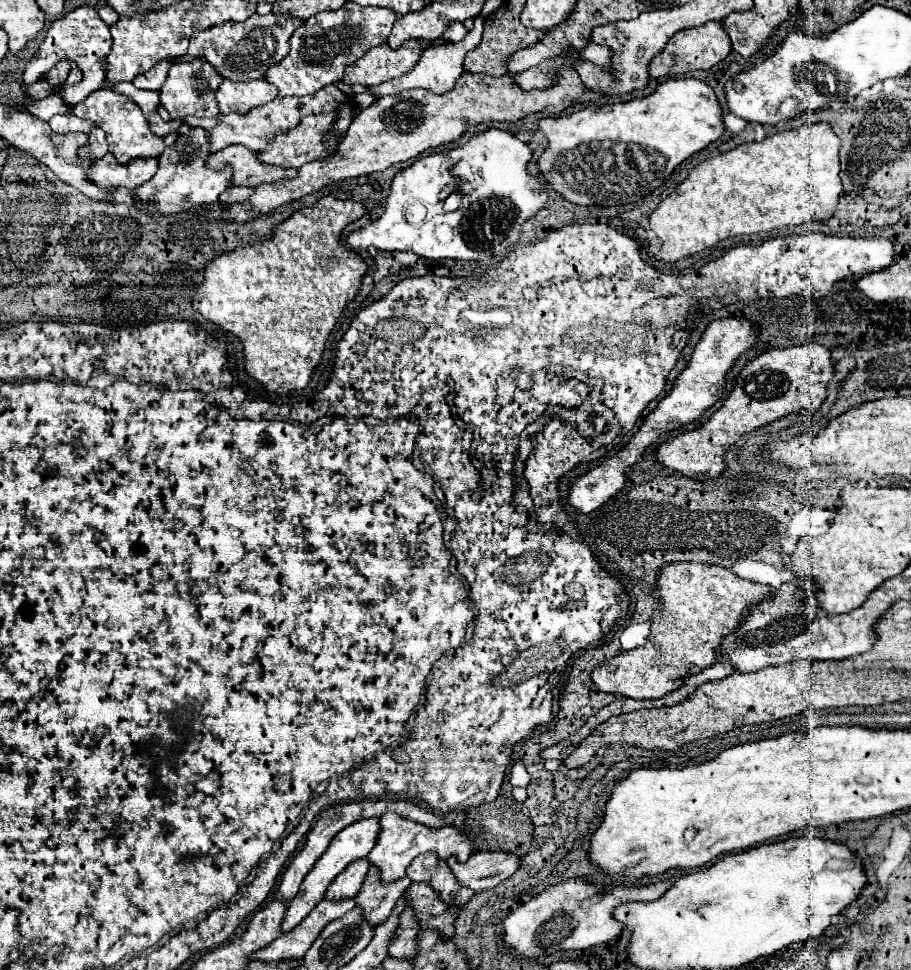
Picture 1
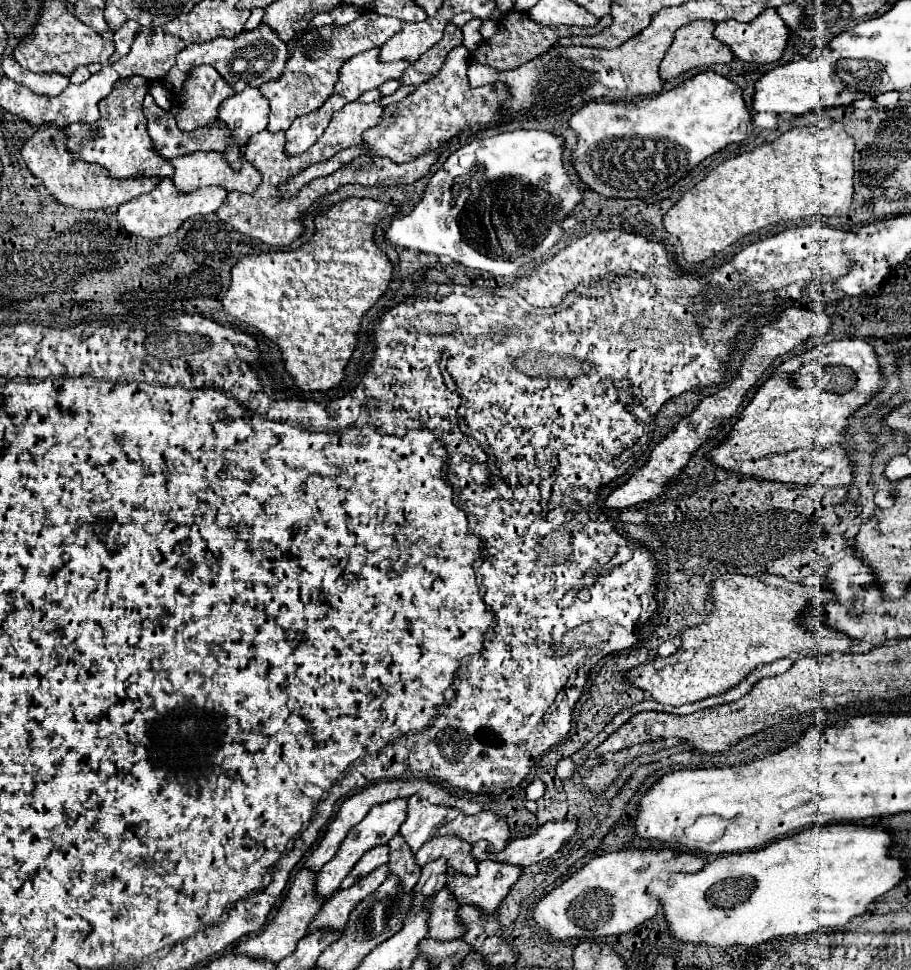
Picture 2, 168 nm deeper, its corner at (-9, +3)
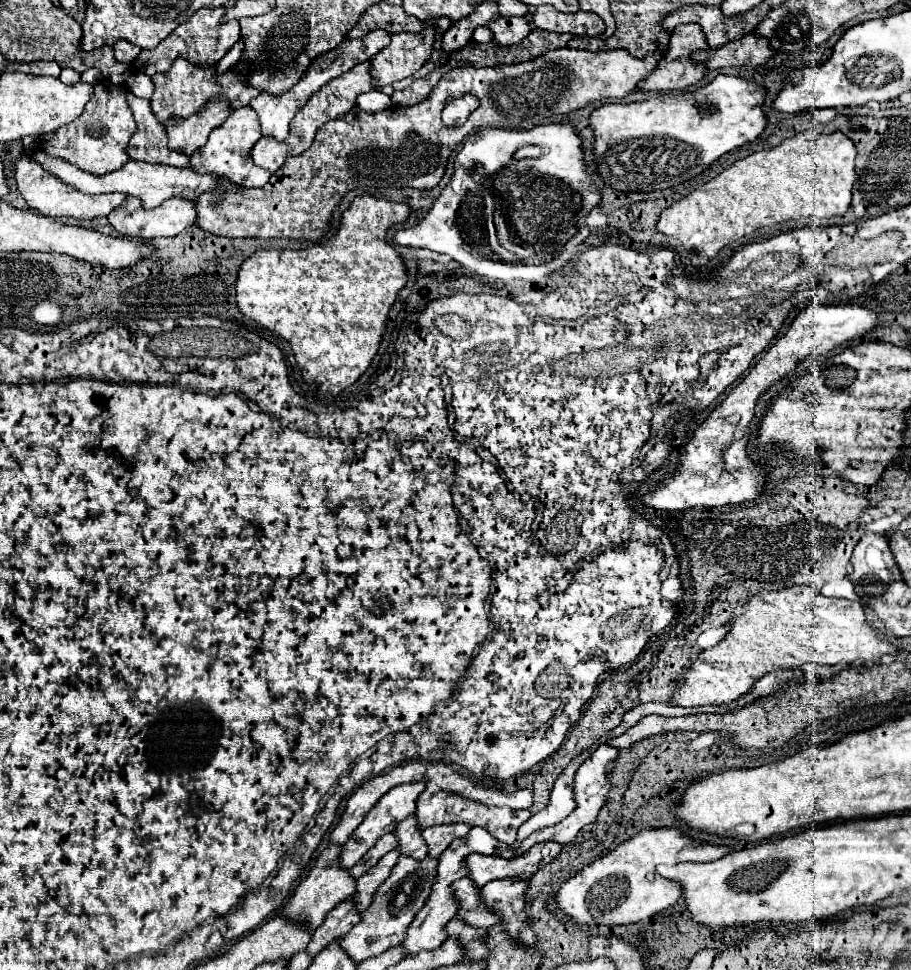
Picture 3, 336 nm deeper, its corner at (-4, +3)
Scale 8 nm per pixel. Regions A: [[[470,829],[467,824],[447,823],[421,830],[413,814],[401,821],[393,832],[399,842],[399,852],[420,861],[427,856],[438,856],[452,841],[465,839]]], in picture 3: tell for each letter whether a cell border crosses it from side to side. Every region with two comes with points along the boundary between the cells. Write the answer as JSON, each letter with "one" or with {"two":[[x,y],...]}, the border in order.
{"A":{"two":[[422,830],[421,835],[426,844],[427,855]]}}

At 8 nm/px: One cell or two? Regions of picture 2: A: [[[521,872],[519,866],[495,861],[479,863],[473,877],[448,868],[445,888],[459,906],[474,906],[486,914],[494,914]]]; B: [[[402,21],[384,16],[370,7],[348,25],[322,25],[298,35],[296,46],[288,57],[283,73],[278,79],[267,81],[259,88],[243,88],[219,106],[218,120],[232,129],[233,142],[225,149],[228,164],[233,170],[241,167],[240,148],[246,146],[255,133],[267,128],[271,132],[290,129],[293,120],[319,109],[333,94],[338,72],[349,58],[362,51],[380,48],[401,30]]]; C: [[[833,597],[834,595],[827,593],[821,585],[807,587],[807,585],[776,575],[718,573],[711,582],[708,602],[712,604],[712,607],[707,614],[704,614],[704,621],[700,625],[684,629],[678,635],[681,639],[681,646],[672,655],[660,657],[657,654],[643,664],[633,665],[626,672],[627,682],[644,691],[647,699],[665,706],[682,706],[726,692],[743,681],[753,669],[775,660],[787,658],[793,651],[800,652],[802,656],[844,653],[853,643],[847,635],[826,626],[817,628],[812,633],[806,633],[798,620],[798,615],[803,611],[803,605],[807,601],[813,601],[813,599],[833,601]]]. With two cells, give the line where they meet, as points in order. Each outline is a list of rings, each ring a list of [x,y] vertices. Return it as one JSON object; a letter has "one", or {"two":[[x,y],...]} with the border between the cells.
{"A":"one","B":{"two":[[259,88],[258,90],[267,100],[269,107],[267,127]]},"C":"one"}

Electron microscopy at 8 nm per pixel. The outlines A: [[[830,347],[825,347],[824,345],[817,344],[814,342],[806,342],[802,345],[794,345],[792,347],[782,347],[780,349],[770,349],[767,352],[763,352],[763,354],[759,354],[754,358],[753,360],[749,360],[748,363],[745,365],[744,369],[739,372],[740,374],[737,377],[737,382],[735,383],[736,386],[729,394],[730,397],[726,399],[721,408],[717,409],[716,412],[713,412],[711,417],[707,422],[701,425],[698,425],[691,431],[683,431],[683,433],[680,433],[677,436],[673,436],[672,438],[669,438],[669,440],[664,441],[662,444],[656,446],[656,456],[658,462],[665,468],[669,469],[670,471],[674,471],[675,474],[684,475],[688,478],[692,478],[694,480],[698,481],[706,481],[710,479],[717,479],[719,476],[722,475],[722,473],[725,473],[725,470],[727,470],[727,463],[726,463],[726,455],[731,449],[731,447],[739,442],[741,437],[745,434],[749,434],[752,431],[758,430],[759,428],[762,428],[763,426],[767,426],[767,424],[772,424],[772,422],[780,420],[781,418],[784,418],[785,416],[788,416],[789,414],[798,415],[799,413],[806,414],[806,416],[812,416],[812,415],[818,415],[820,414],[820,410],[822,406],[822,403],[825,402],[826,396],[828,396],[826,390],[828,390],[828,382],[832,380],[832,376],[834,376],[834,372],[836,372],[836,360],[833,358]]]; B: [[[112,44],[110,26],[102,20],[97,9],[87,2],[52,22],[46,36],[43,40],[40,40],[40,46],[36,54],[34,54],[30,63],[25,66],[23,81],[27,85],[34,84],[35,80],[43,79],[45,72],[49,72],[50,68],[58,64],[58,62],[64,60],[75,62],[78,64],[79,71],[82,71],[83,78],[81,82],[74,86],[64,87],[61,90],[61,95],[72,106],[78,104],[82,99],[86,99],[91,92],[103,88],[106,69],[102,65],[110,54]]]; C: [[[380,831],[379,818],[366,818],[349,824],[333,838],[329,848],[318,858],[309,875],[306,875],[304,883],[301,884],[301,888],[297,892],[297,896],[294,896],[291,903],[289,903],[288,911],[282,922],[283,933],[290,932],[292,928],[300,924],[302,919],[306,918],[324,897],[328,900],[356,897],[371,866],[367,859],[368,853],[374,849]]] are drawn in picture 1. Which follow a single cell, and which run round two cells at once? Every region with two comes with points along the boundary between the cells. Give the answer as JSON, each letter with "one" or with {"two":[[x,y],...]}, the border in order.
{"A":"one","B":"one","C":{"two":[[366,857],[354,859],[329,884],[325,891],[326,896]]}}

